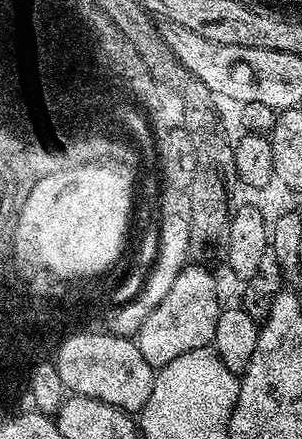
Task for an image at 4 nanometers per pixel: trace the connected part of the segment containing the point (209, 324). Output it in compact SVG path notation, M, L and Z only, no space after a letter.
M187 264L176 276L168 296L136 335L136 341L140 348L140 356L148 360L148 364L155 368L161 368L172 364L176 356L184 356L184 352L192 352L196 348L210 346L216 332L216 320L220 313L218 306L218 282L209 274L207 267L202 264Z

